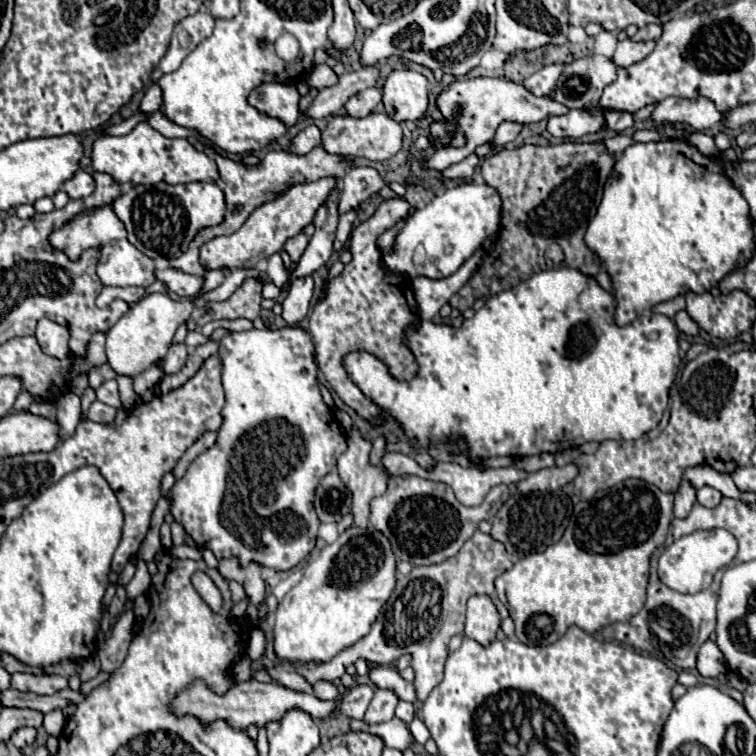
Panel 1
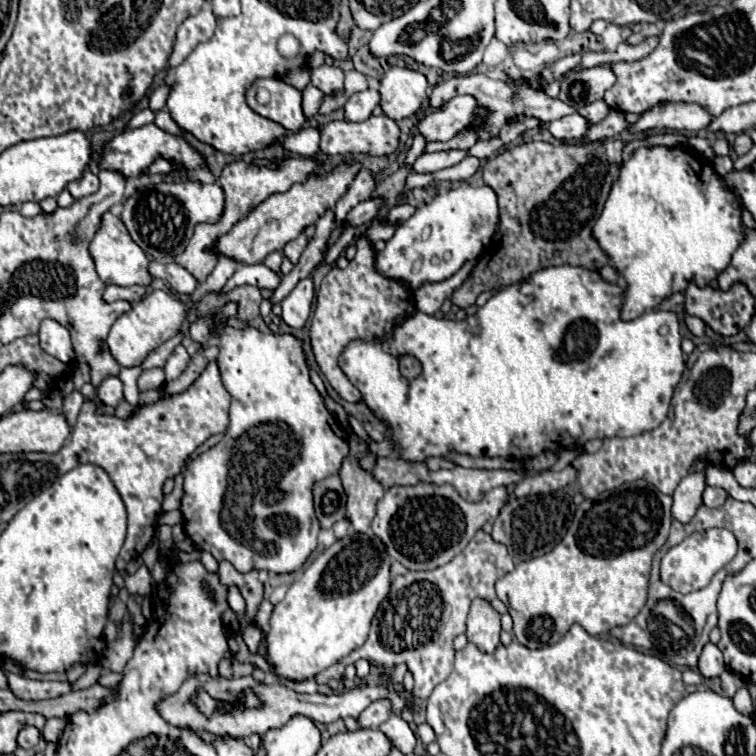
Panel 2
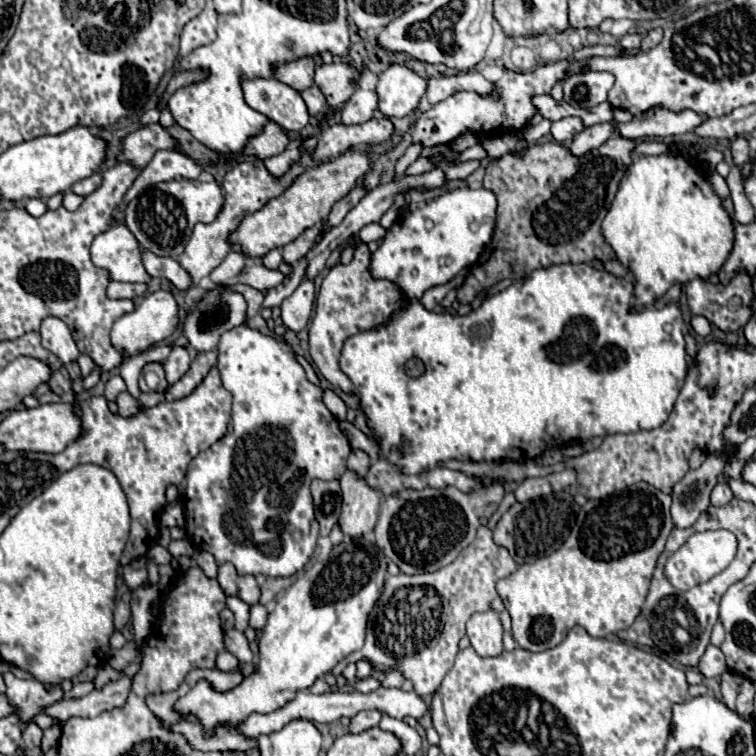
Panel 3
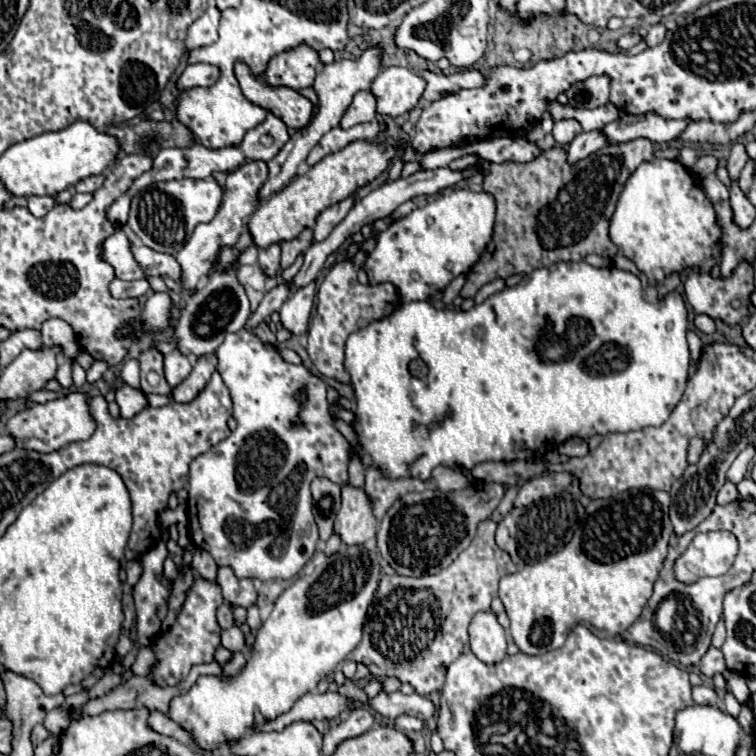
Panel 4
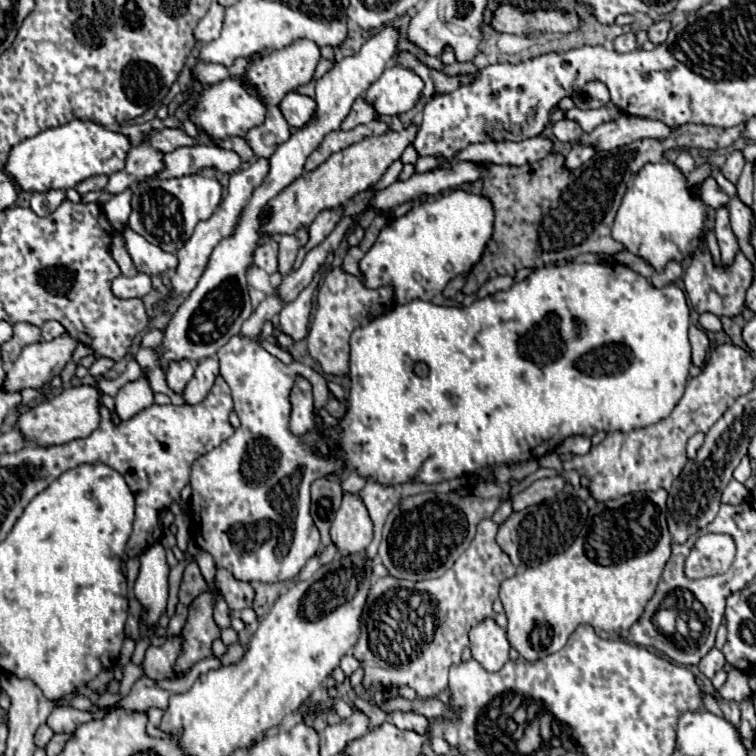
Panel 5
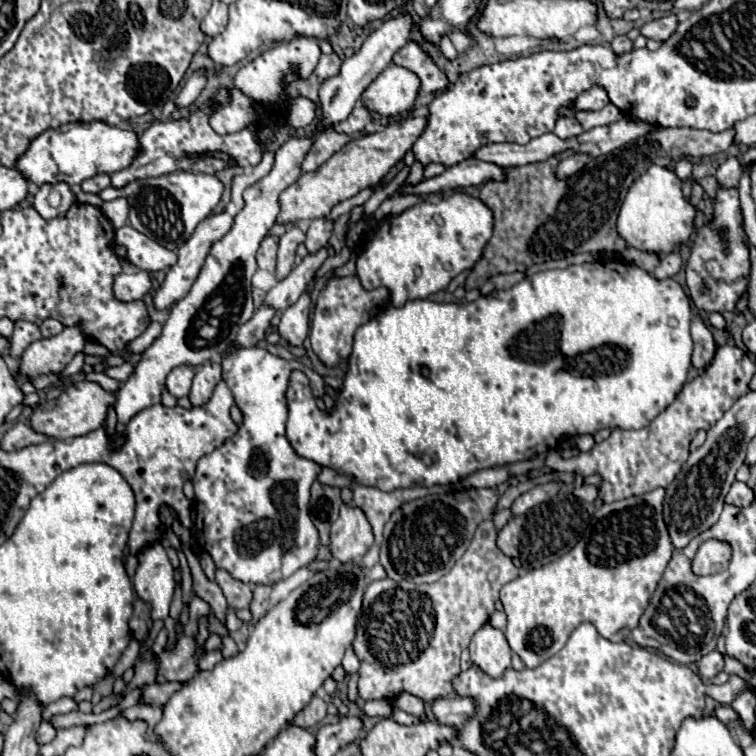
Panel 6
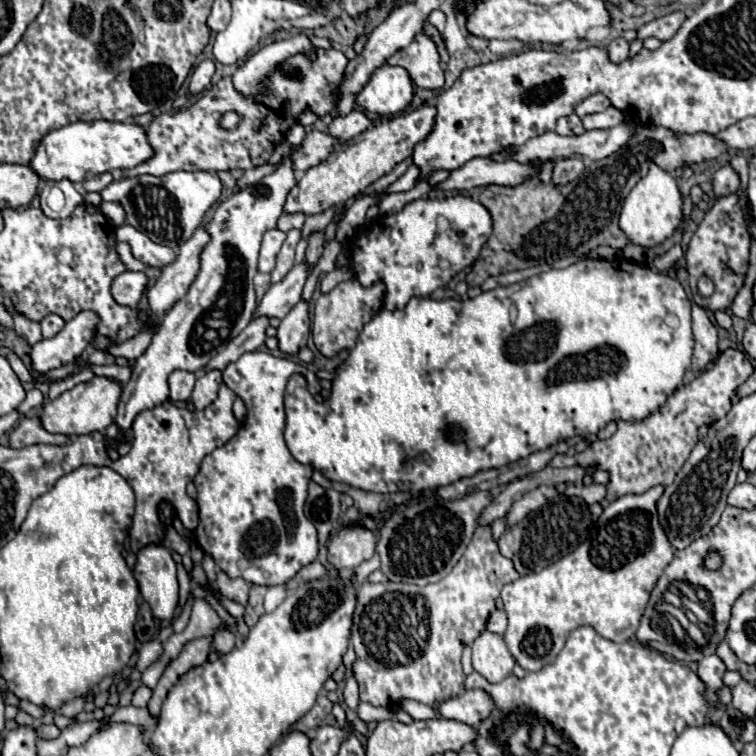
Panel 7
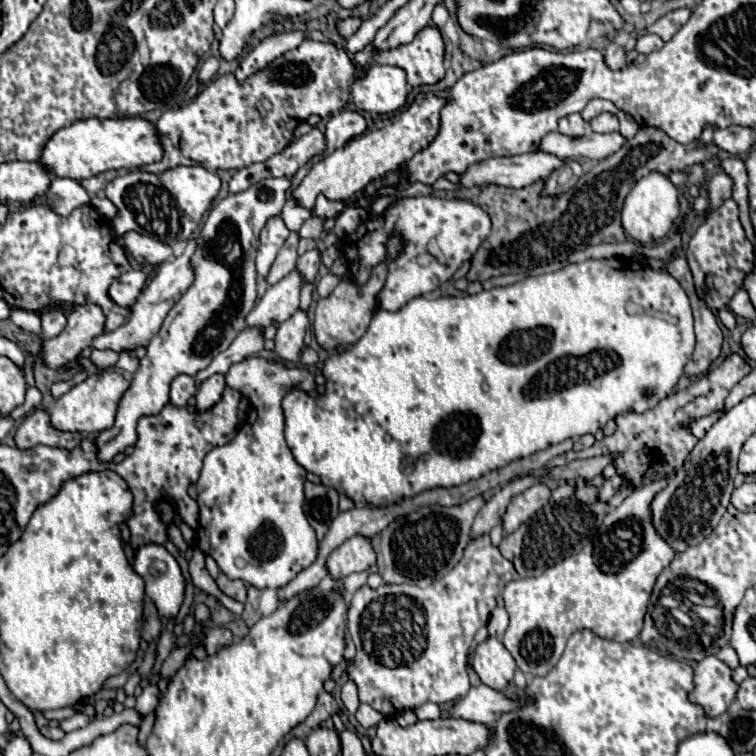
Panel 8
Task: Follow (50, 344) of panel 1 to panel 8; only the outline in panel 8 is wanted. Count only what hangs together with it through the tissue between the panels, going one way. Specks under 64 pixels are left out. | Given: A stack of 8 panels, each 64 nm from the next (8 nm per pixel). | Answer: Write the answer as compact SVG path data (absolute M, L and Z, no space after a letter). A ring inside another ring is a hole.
M50 310L42 316L42 334L44 338L54 338L64 330L66 316L62 310Z

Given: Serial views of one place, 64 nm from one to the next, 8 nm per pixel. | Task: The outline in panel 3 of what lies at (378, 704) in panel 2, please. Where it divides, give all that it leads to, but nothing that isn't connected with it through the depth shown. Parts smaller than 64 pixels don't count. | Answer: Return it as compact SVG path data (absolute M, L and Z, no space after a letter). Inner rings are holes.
M364 710L364 712L358 712L356 716L350 718L350 724L348 724L348 732L350 734L360 734L368 728L374 728L378 726L382 714L378 710Z

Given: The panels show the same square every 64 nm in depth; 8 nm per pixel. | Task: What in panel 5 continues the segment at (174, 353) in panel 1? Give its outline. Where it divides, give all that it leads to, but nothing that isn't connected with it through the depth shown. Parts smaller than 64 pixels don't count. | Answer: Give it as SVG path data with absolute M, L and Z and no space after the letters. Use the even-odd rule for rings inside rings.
M182 360L182 362L170 362L170 368L166 372L166 382L168 382L168 388L174 390L176 394L182 394L188 380L192 380L192 374L194 374L194 366L188 362L188 360Z

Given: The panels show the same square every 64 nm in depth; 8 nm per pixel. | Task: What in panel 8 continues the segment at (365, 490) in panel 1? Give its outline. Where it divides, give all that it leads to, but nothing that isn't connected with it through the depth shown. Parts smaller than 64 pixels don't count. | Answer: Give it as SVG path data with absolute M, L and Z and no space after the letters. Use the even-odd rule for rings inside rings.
M354 536L330 554L328 572L334 580L340 580L354 572L366 572L374 564L376 556L370 546L370 540L364 536Z

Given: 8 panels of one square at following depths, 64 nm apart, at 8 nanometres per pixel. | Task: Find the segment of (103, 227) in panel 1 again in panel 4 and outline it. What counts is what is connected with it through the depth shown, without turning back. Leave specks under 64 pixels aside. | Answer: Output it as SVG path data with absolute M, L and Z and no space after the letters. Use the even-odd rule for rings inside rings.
M116 228L116 232L104 242L104 260L114 266L120 280L138 280L144 276L142 268L136 264L130 252L130 240L122 228Z

